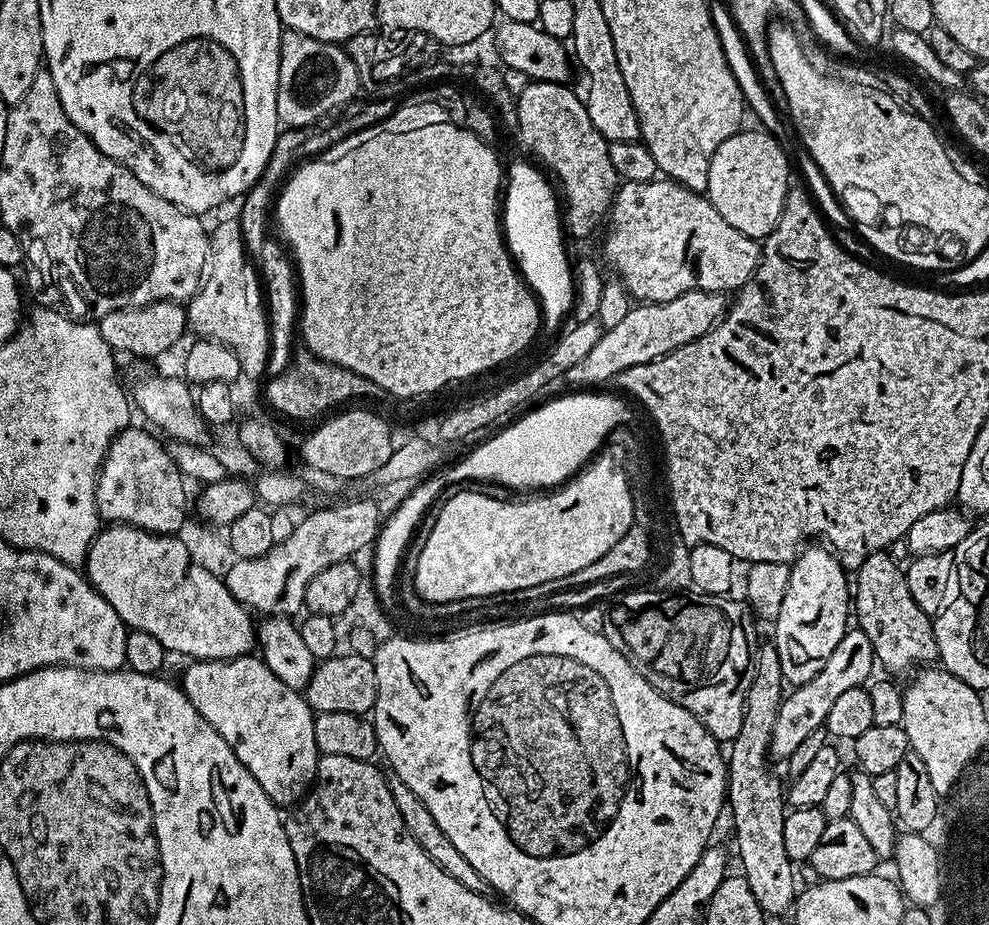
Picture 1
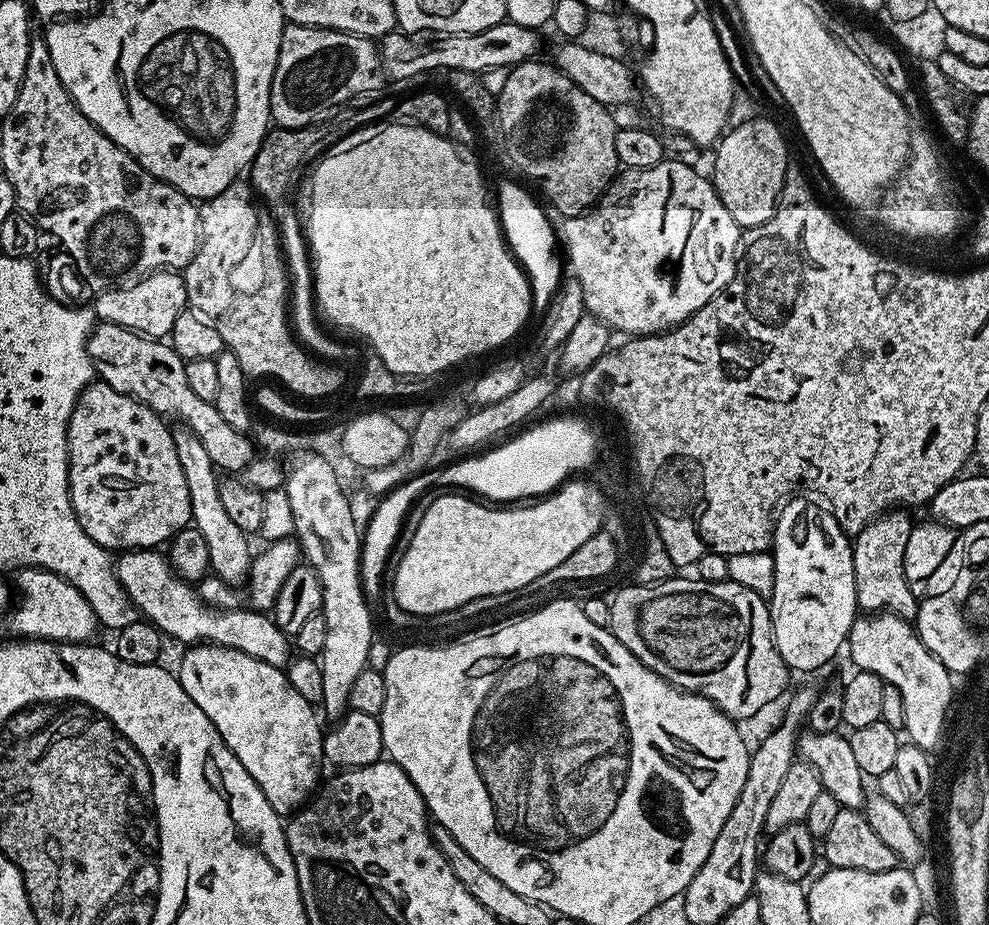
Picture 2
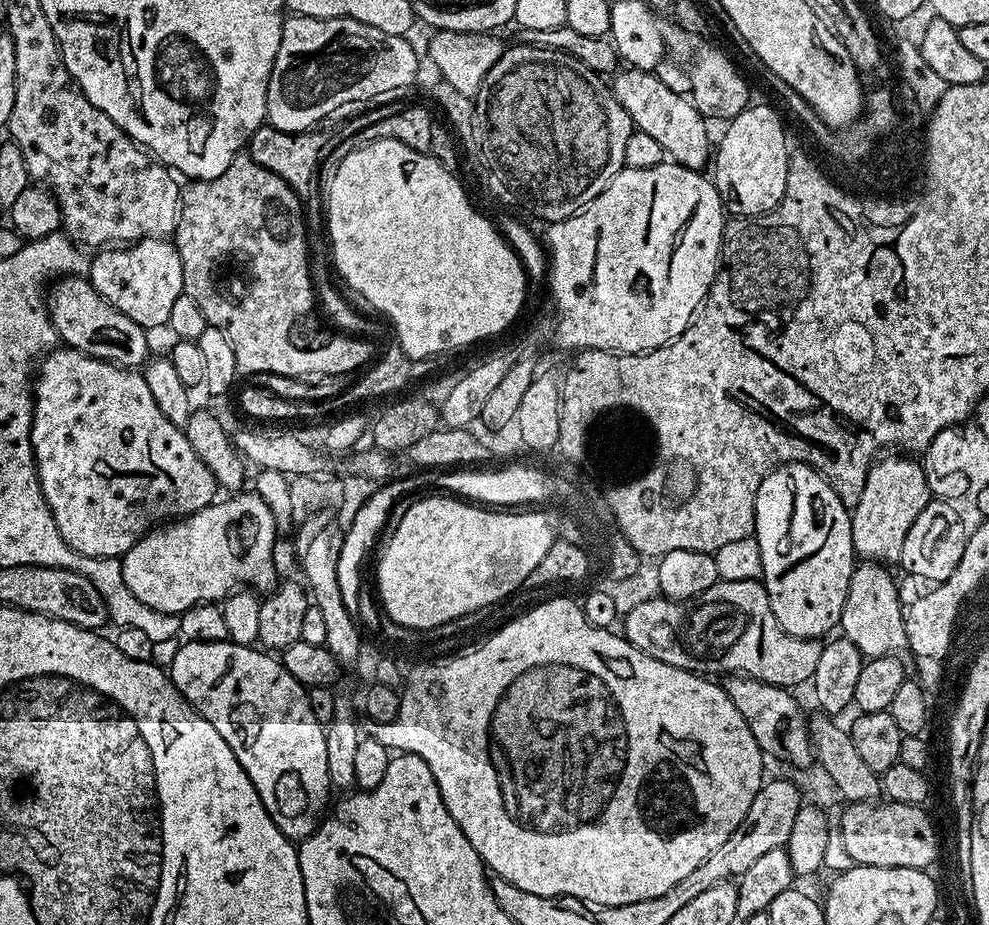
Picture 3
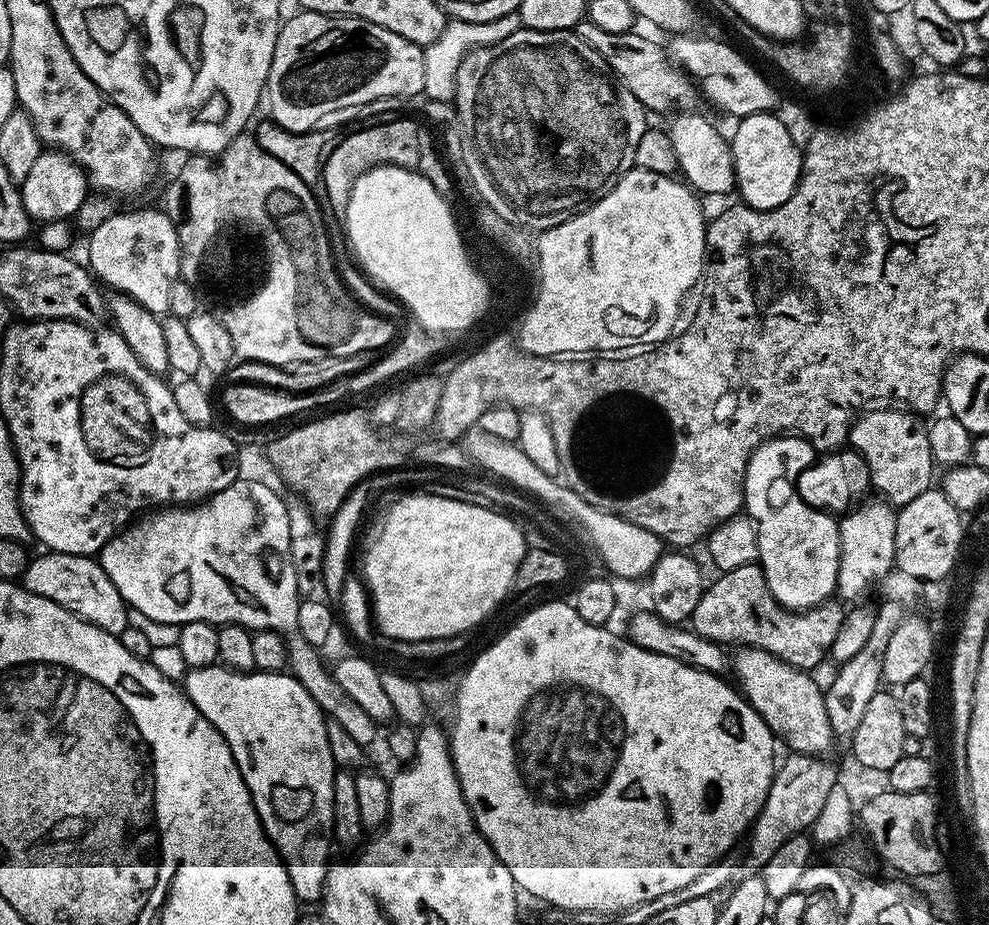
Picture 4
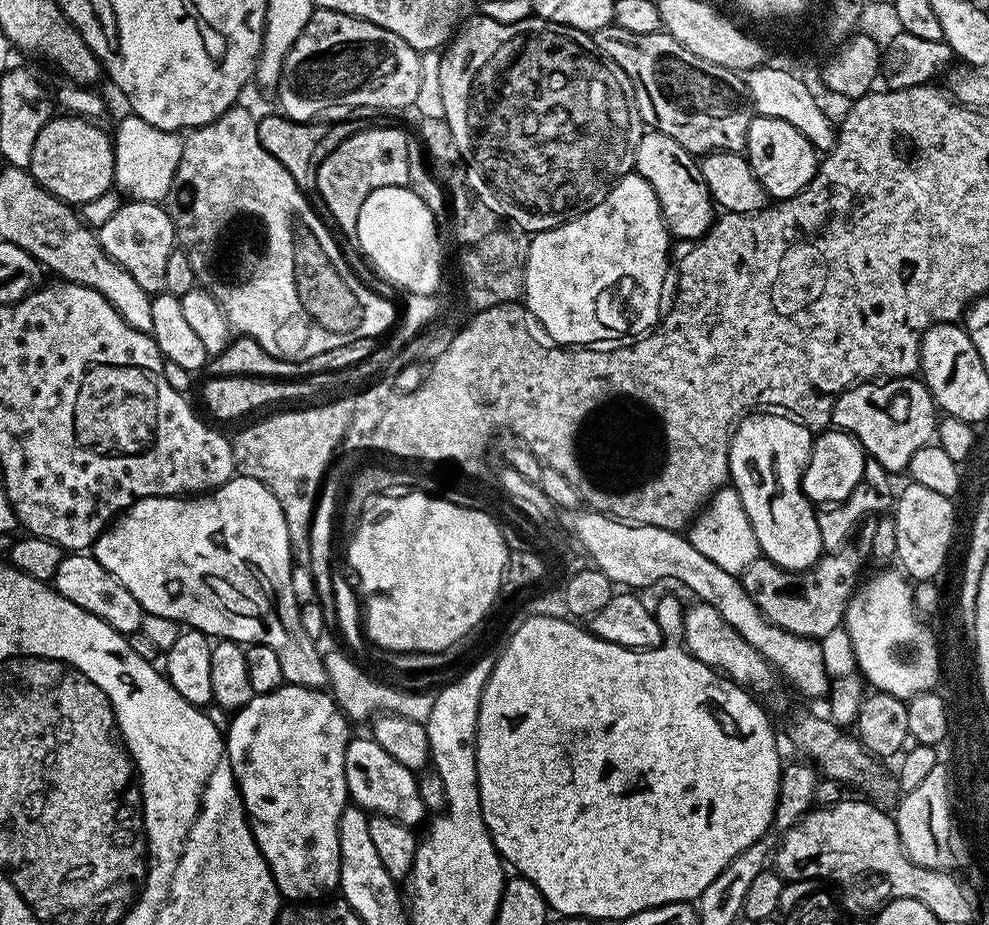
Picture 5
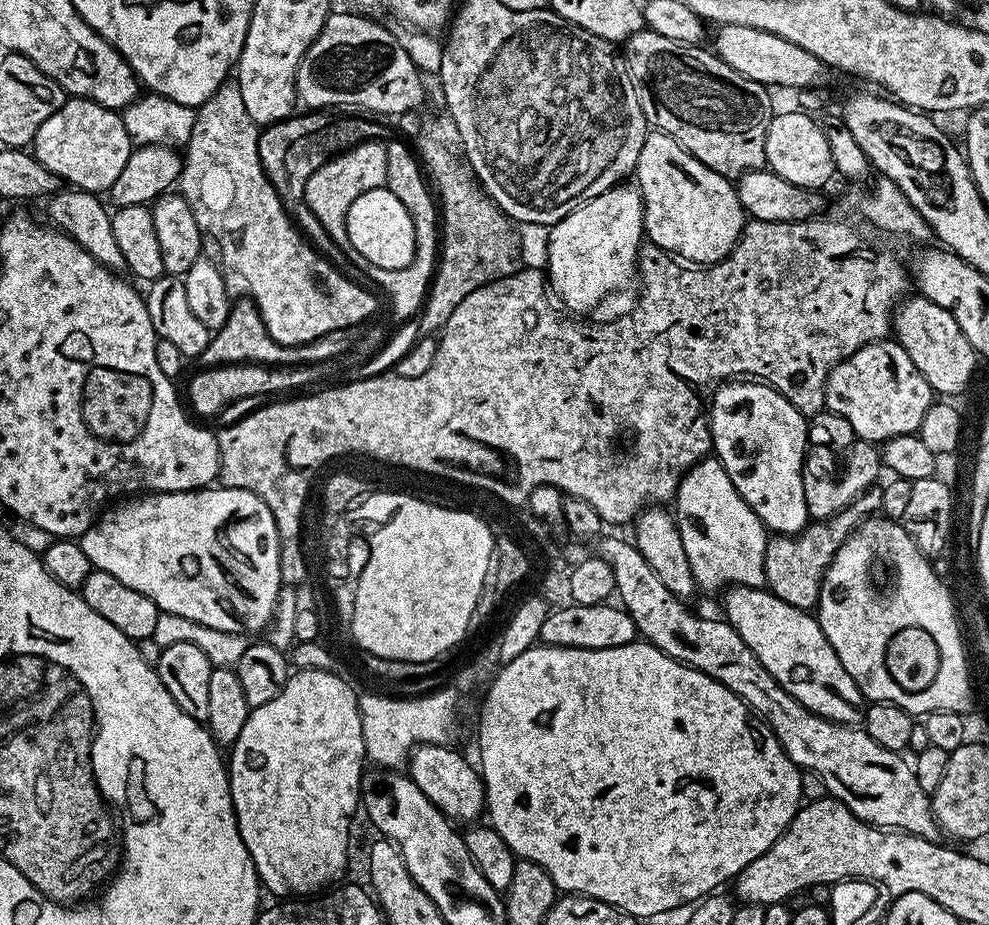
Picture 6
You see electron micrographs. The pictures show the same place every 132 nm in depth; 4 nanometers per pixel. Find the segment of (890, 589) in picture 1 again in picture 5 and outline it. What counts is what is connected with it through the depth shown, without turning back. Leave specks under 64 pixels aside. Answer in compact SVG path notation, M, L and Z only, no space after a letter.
M916 376L884 378L879 382L857 382L841 392L832 407L832 424L841 432L849 432L863 446L865 453L880 463L889 474L903 473L910 458L914 458L914 454L922 450L922 446L933 443L937 435L937 423L936 401L932 399L923 379Z

